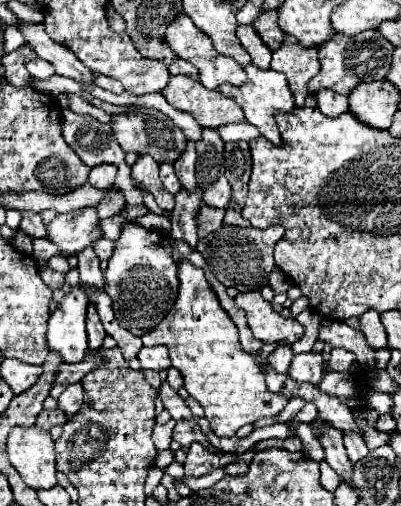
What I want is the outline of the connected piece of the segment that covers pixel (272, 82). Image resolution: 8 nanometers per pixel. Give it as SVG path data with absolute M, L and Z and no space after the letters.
M254 63L244 65L244 73L246 73L246 81L240 87L230 85L230 83L222 83L218 87L218 91L224 93L226 97L234 99L242 107L242 111L246 115L246 121L250 125L254 125L260 131L260 135L264 135L274 145L280 145L282 141L280 141L280 131L276 127L276 121L274 121L274 113L276 111L290 113L294 109L294 97L292 97L290 89L288 89L286 77L282 73L272 71L272 69L266 69L266 71L264 69L258 69Z

